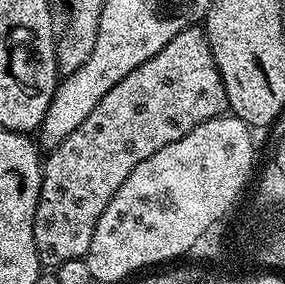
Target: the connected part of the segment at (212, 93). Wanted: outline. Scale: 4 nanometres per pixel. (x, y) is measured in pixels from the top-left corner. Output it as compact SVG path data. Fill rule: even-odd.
M193 25L179 31L150 61L138 65L134 73L122 77L98 105L94 105L90 117L58 145L43 160L42 170L44 176L40 182L40 200L36 206L34 216L34 241L36 252L45 264L58 265L62 261L71 259L83 259L90 249L90 237L94 237L94 225L98 225L98 217L110 205L114 193L130 177L134 165L146 161L150 153L158 153L170 141L178 141L190 133L202 121L210 121L214 117L225 114L228 111L228 98L226 89L222 85L222 77L218 73L218 65L214 61L214 53L210 49L208 39L199 26Z

